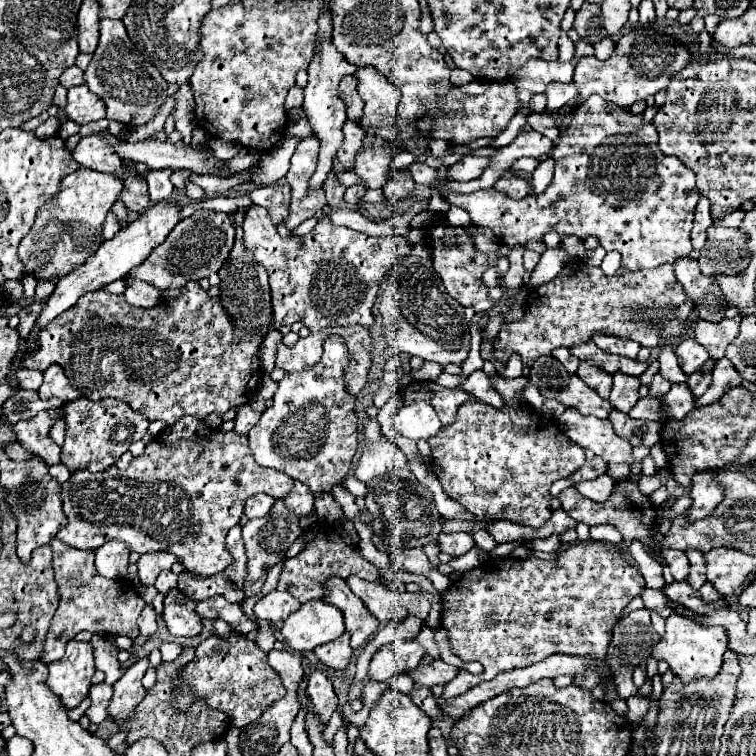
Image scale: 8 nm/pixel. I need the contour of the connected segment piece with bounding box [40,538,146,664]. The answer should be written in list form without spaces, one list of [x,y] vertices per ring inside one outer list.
[[[54,538],[50,546],[54,552],[54,576],[56,576],[56,582],[60,584],[62,598],[52,618],[50,630],[46,634],[40,662],[50,664],[54,660],[60,660],[64,654],[66,642],[72,640],[82,630],[88,630],[92,634],[110,634],[110,636],[124,634],[130,640],[134,640],[138,636],[136,618],[146,606],[146,602],[136,594],[134,586],[130,582],[102,578],[94,566],[94,550],[72,548],[58,538]]]

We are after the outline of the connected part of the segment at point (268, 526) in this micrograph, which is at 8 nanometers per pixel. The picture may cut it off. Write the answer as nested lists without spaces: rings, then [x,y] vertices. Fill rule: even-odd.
[[[278,498],[272,506],[272,516],[266,516],[266,518],[254,518],[254,520],[248,520],[246,526],[242,526],[242,534],[244,534],[244,544],[246,544],[246,554],[248,554],[248,576],[246,576],[246,584],[244,584],[244,596],[254,596],[260,592],[260,588],[264,586],[266,582],[266,576],[268,576],[268,570],[278,564],[286,550],[292,546],[292,542],[302,534],[302,528],[300,528],[300,520],[296,518],[296,514],[292,514],[284,500]]]

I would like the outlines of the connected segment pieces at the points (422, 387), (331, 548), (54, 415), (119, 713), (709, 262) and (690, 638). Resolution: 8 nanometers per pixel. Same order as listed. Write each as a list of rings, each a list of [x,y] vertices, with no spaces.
[[[412,382],[402,392],[402,404],[410,404],[416,400],[428,402],[436,414],[440,416],[444,426],[450,426],[456,422],[458,408],[466,402],[470,402],[474,396],[468,394],[462,388],[444,388],[436,382]]]
[[[328,526],[324,530],[320,530],[310,542],[306,542],[306,546],[300,550],[298,556],[286,560],[284,564],[284,570],[280,574],[280,580],[278,580],[278,586],[276,590],[288,590],[298,602],[301,604],[306,603],[306,600],[312,600],[312,598],[318,598],[322,600],[324,596],[324,588],[322,584],[332,578],[332,576],[338,576],[338,578],[344,578],[348,580],[348,576],[360,576],[360,578],[366,578],[370,582],[378,582],[380,580],[380,574],[378,574],[378,568],[374,564],[370,564],[358,550],[358,546],[354,544],[346,544],[338,532],[336,526]]]
[[[44,410],[30,420],[20,420],[14,424],[16,440],[22,444],[22,448],[42,458],[48,466],[60,462],[60,446],[50,438],[50,430],[60,416],[62,410]]]
[[[140,658],[114,684],[114,696],[108,706],[108,718],[112,718],[112,720],[130,720],[132,718],[136,706],[146,696],[146,688],[142,686],[142,678],[144,678],[146,670],[148,670],[148,658]]]
[[[710,226],[708,240],[700,250],[698,264],[706,276],[742,274],[750,264],[748,236],[744,236],[742,230]]]
[[[672,612],[666,618],[666,634],[660,638],[660,642],[652,648],[652,658],[668,662],[670,670],[674,672],[680,682],[692,682],[698,678],[714,678],[720,672],[722,666],[722,654],[728,650],[728,638],[722,626],[696,626],[690,618],[684,618],[676,612]]]

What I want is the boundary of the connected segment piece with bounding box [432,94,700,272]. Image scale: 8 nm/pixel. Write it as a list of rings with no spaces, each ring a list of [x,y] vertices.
[[[592,94],[588,100],[574,104],[572,122],[562,132],[560,142],[554,152],[554,178],[550,186],[534,196],[526,196],[520,200],[508,198],[504,192],[496,188],[476,190],[470,194],[458,194],[446,190],[446,180],[438,180],[432,186],[442,194],[450,204],[464,208],[474,226],[490,228],[498,240],[502,240],[508,248],[526,246],[530,240],[542,240],[542,236],[550,230],[556,230],[560,236],[572,234],[580,240],[588,236],[596,236],[604,250],[616,250],[622,256],[622,268],[634,270],[652,270],[662,264],[674,264],[680,258],[686,258],[692,250],[690,230],[694,222],[694,208],[698,204],[698,190],[694,182],[692,170],[688,170],[678,158],[660,154],[658,148],[658,132],[652,122],[644,122],[642,116],[632,114],[628,108],[612,106],[604,98]]]

